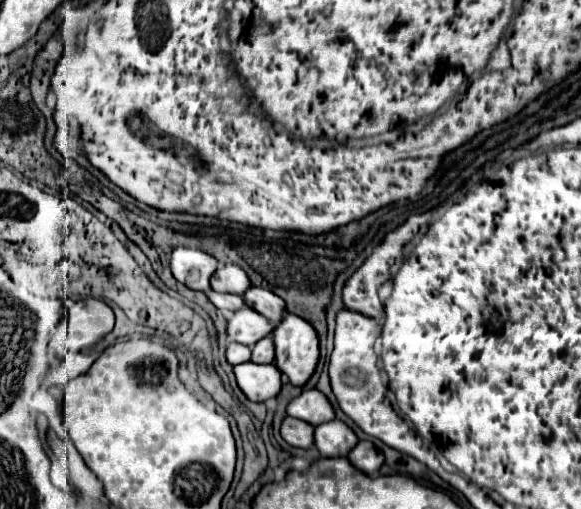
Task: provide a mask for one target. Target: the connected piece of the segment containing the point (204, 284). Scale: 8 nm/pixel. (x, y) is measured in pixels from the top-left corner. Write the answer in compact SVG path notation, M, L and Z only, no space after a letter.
M175 248L171 256L171 272L173 276L191 290L207 292L209 278L217 270L217 260L205 252L193 248Z

